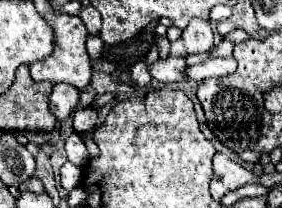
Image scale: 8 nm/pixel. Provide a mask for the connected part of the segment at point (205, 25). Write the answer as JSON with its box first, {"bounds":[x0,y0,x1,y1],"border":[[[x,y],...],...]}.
{"bounds":[182,18,212,54],"border":[[[202,18],[190,20],[190,24],[182,32],[182,40],[184,40],[184,46],[186,46],[188,54],[208,52],[212,48],[212,28],[210,28],[210,22],[202,20]]]}

